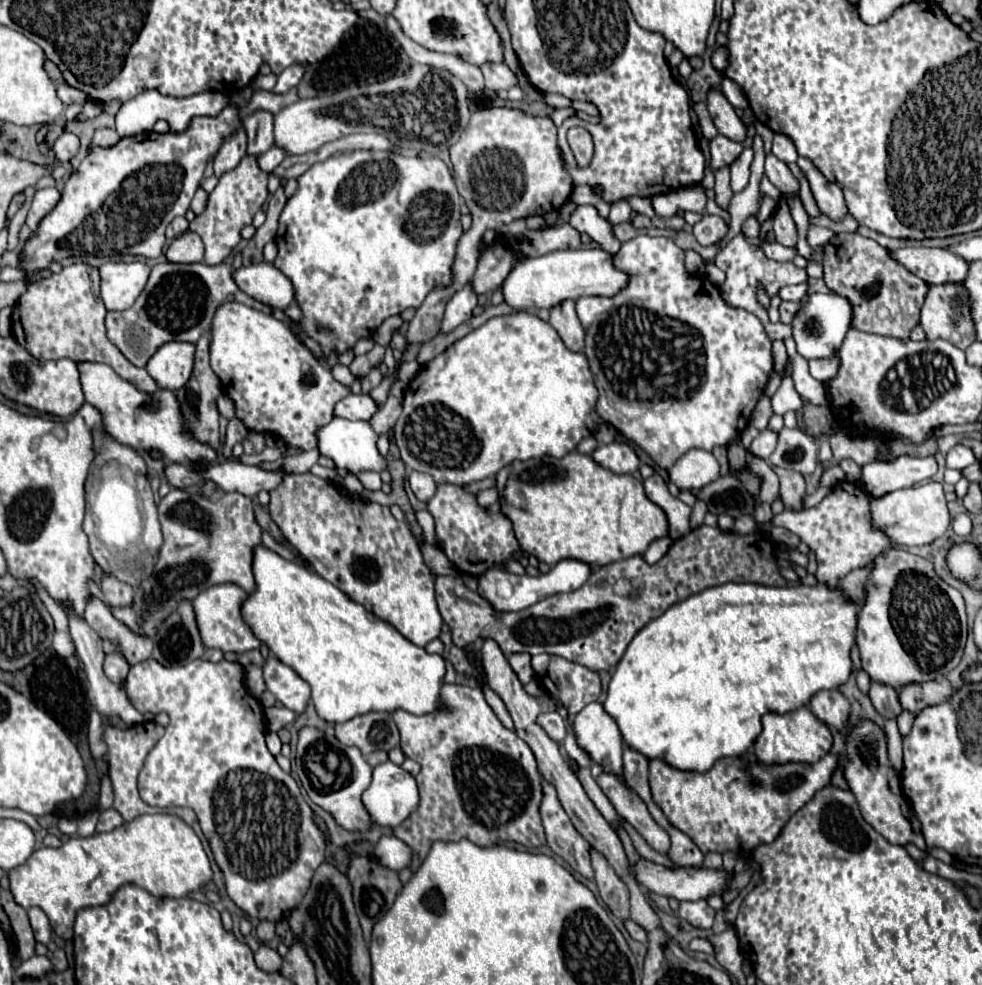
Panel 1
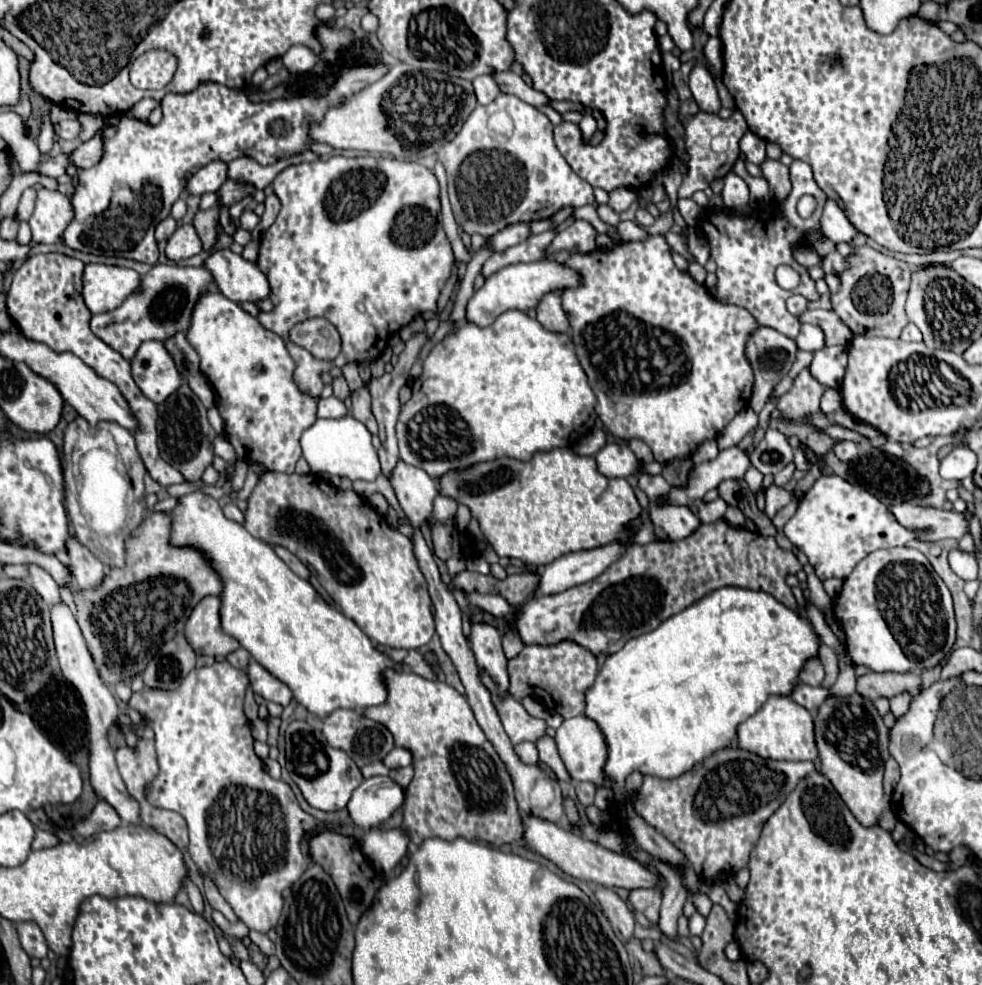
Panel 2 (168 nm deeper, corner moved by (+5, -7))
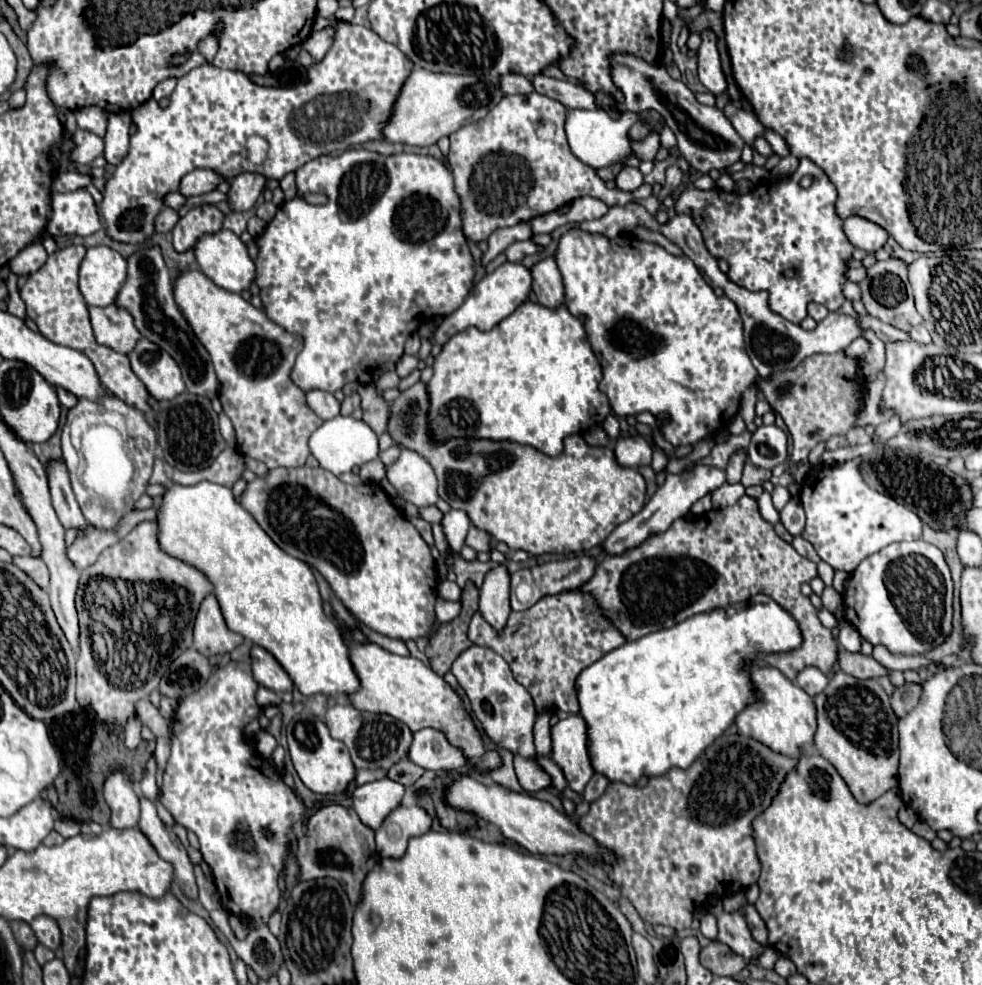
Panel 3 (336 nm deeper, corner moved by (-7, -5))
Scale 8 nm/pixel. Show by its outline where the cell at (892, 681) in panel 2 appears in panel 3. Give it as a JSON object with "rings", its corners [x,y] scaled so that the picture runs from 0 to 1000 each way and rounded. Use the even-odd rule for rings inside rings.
{"rings":[[[857,660],[853,664],[855,670],[855,678],[866,684],[872,686],[874,690],[884,690],[884,688],[896,688],[896,686],[906,686],[906,680],[902,676],[898,676],[896,672],[892,672],[890,668],[884,668],[880,664],[866,664],[862,660]]]}

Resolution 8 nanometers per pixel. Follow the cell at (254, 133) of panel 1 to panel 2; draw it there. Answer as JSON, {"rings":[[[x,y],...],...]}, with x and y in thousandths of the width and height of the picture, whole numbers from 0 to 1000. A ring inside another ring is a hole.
{"rings":[[[312,152],[303,158],[292,158],[275,169],[265,169],[261,162],[257,162],[253,158],[246,158],[246,160],[240,160],[240,162],[232,164],[232,181],[255,187],[263,193],[269,193],[293,169],[305,166],[305,164],[320,164],[320,162],[324,162],[324,158],[318,156],[316,152]]]}

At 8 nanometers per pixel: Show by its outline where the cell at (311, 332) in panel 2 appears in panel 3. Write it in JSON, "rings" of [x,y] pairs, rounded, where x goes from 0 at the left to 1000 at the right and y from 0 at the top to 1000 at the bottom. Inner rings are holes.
{"rings":[[[204,274],[185,276],[177,284],[177,303],[216,361],[226,392],[224,408],[238,430],[242,457],[253,465],[269,469],[273,475],[310,473],[316,463],[314,445],[328,430],[312,410],[312,400],[295,386],[310,343],[291,337],[244,298],[226,294]]]}

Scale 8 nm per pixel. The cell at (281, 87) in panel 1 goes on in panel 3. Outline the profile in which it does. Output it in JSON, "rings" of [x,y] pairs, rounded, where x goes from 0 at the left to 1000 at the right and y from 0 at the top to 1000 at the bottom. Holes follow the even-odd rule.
{"rings":[[[332,28],[332,30],[326,30],[326,32],[318,32],[310,43],[308,43],[308,49],[322,61],[322,63],[326,63],[330,57],[332,57],[332,53],[334,53],[334,49],[336,49],[336,43],[338,43],[338,30],[336,28]]]}

